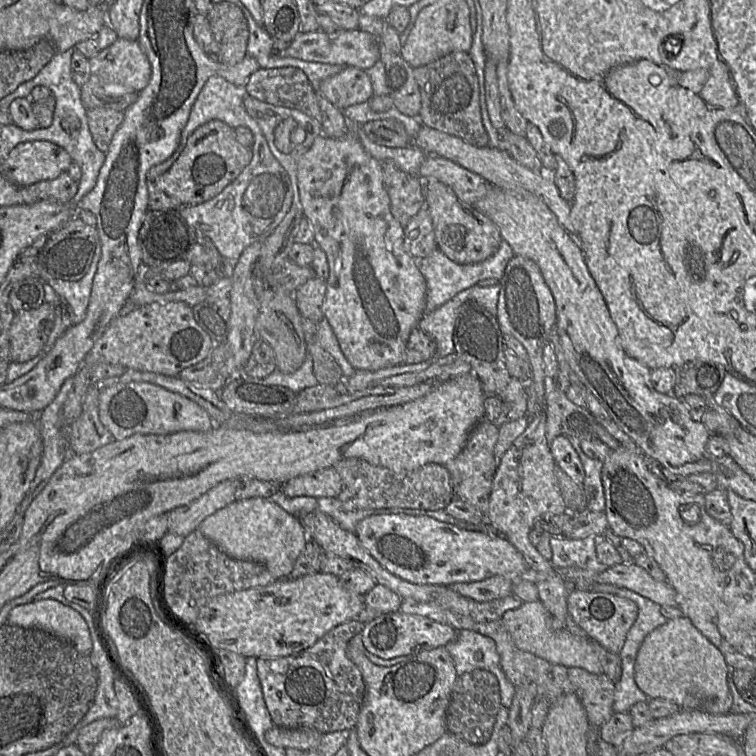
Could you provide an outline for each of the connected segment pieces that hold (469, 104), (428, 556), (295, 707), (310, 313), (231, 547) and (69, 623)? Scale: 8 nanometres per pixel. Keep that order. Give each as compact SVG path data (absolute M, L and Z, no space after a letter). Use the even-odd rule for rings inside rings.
M451 52L429 64L415 67L414 76L421 92L419 121L422 125L455 135L476 146L489 145L480 108L479 81L473 60L467 52Z
M405 514L368 516L357 524L354 533L363 548L384 569L408 582L449 586L455 583L482 581L499 575L512 580L512 594L523 602L539 601L537 584L521 578L522 574L529 569L523 556L506 538L492 537L483 532L468 531L427 516Z
M351 620L334 627L313 646L297 654L257 658L257 675L275 725L310 727L322 734L355 727L365 695L365 683L360 669L347 655L347 645L364 626L362 622Z
M315 276L298 287L294 298L302 317L319 322L324 318L323 302L326 294L324 279Z
M249 498L234 501L205 518L197 529L228 557L259 563L265 566L276 580L290 576L296 559L308 542L299 517L289 514L270 498Z
M42 599L14 607L7 623L37 628L69 640L83 655L90 655L92 639L87 622L80 613L53 599Z

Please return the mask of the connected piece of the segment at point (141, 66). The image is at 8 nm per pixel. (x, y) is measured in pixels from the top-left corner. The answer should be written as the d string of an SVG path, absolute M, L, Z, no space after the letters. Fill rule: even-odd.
M118 38L111 46L89 59L90 75L105 83L142 91L151 78L150 62L138 41Z

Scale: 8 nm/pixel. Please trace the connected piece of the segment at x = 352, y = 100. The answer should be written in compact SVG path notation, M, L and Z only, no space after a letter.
M345 67L340 73L323 80L318 92L342 110L367 102L374 96L369 75L356 67Z

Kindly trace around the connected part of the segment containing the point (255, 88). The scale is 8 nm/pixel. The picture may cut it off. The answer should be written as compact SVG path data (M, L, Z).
M259 68L243 87L256 100L301 111L320 122L318 93L298 68Z

